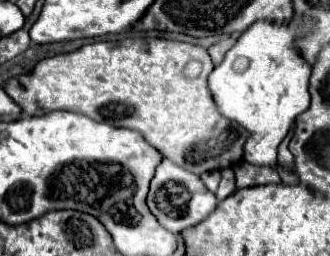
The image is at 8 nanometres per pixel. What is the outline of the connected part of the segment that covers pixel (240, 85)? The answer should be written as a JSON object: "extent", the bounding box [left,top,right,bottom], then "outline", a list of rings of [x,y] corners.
{"extent":[208,17,312,165],"outline":[[[298,17],[288,25],[274,25],[268,21],[254,23],[238,37],[224,61],[214,67],[208,77],[208,89],[218,113],[240,123],[248,131],[244,159],[252,165],[276,165],[276,149],[280,141],[294,125],[296,115],[310,105],[308,79],[312,71],[294,45],[294,39],[310,31],[310,25],[310,19]]]}

